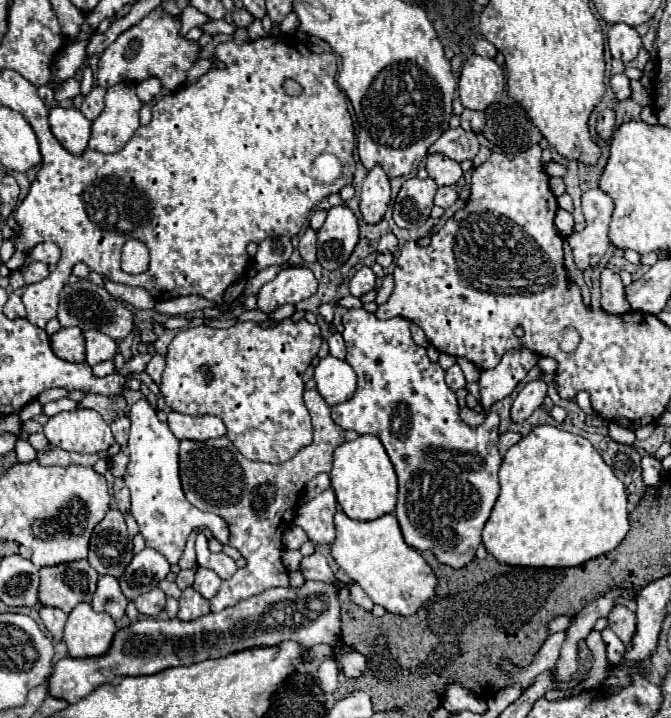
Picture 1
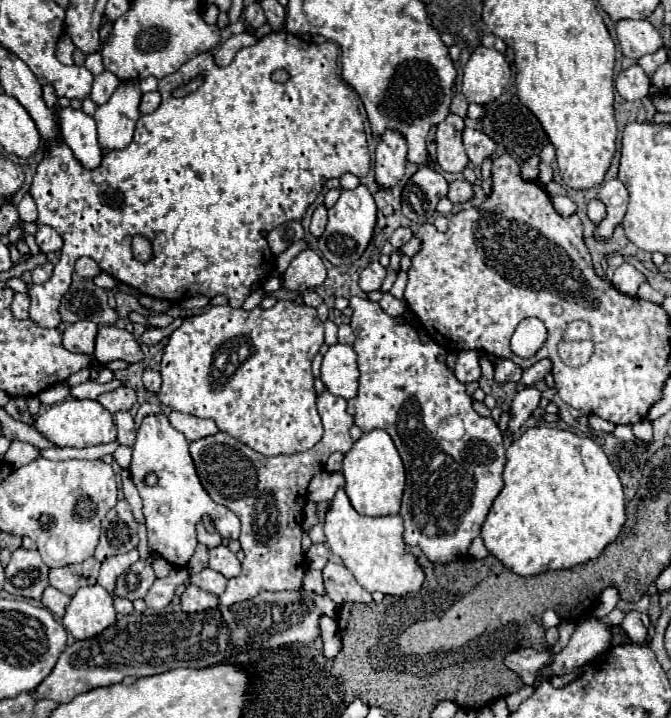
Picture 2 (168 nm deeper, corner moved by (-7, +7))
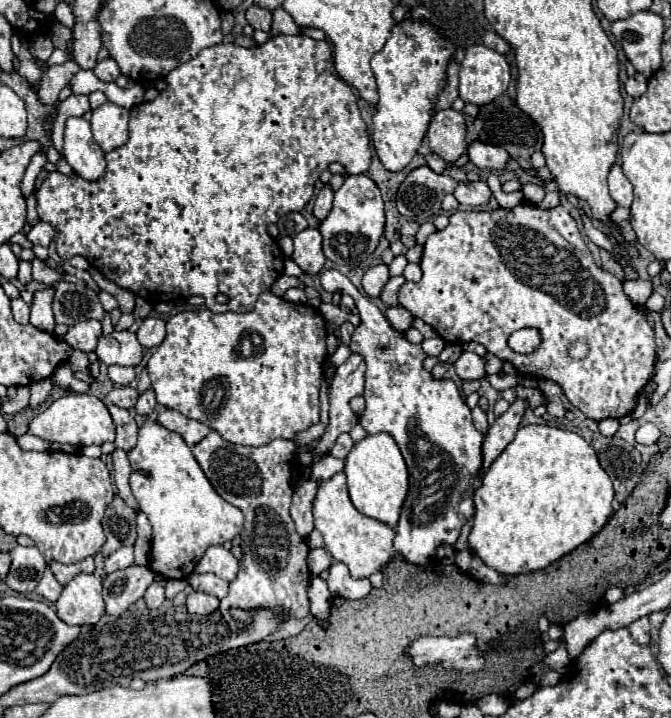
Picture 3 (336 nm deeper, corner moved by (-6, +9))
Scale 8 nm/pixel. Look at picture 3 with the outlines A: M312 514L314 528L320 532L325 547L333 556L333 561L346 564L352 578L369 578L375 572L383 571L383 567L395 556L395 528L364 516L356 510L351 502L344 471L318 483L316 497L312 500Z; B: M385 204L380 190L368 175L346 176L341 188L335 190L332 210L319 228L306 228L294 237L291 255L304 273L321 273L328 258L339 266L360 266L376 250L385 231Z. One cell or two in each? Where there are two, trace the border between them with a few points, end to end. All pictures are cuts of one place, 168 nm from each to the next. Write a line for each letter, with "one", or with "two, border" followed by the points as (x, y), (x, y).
A: one
B: two, border (319, 228), (322, 239), (322, 251), (326, 258)

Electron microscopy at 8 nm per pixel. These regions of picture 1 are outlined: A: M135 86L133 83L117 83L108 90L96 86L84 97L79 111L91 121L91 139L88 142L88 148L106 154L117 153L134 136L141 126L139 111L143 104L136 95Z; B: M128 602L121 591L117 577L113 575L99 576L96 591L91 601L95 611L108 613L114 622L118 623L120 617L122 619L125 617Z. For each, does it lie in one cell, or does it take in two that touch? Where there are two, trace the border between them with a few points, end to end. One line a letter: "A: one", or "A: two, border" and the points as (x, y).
A: two, border (106, 90), (103, 96), (104, 106), (91, 122)
B: one

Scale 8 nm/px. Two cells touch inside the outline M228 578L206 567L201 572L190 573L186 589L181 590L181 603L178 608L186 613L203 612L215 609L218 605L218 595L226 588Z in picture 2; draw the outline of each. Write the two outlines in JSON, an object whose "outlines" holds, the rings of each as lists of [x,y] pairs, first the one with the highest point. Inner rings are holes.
{"outlines":[[[[206,567],[199,574],[190,573],[187,583],[195,584],[195,586],[199,586],[206,592],[220,595],[225,590],[227,581],[228,578],[225,578],[223,574],[215,572],[211,567]]],[[[187,583],[186,589],[180,592],[181,603],[178,608],[186,613],[203,612],[209,609],[215,609],[218,605],[218,595],[212,592],[206,592],[195,586],[195,584]]]]}

